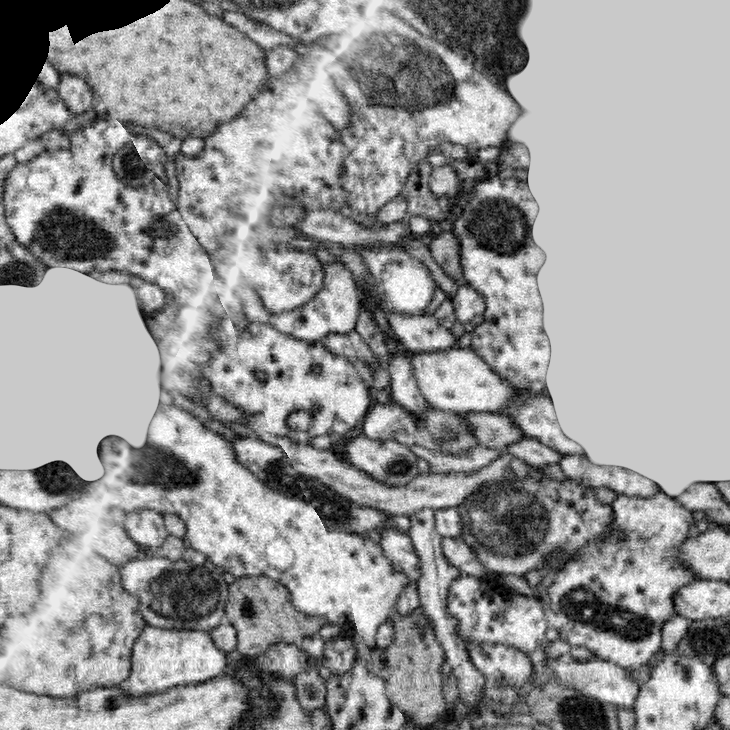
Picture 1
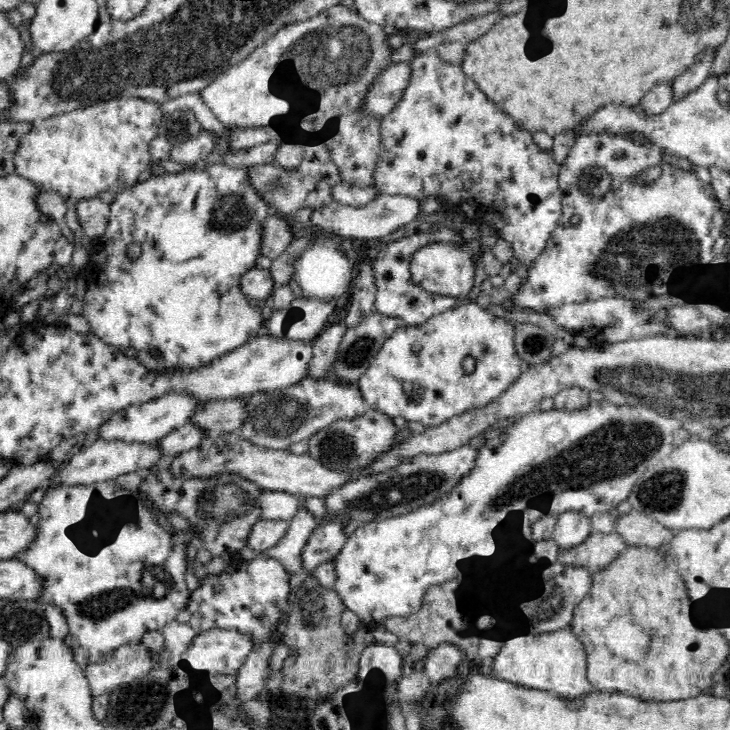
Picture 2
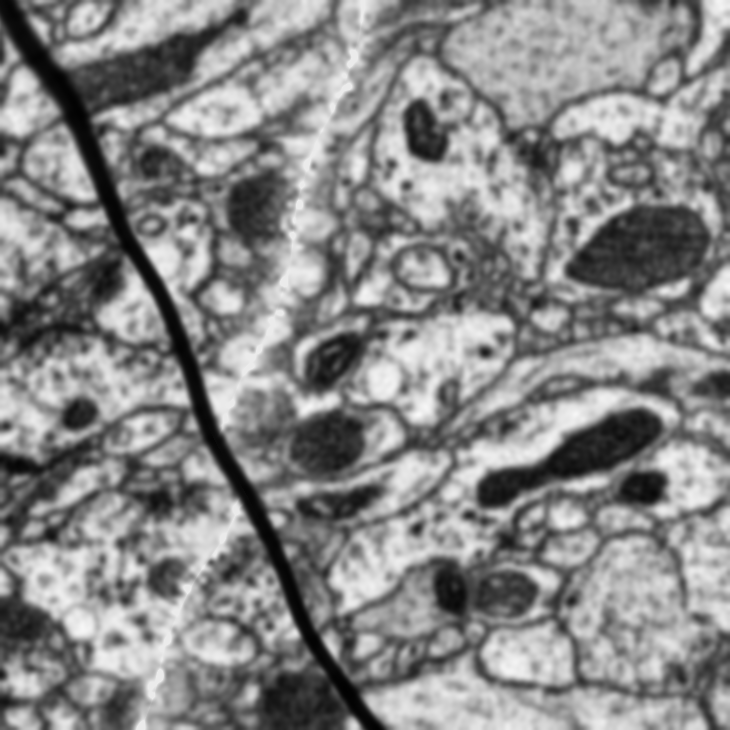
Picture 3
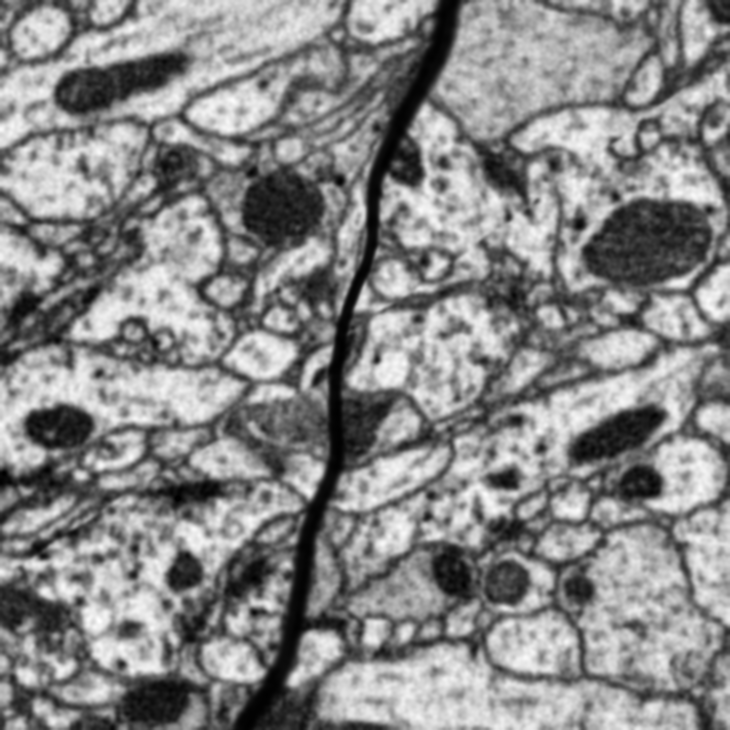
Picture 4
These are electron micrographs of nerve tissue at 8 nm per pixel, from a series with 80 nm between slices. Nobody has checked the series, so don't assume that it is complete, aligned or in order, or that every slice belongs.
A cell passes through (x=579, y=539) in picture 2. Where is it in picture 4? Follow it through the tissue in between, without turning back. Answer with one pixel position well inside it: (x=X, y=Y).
(x=572, y=504)

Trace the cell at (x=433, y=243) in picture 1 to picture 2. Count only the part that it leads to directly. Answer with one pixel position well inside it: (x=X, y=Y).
(x=278, y=236)

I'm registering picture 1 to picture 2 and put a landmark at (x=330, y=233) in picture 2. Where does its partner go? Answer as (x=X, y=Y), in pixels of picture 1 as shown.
(x=401, y=252)

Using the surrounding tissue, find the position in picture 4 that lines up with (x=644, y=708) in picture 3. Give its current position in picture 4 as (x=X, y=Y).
(x=652, y=702)

